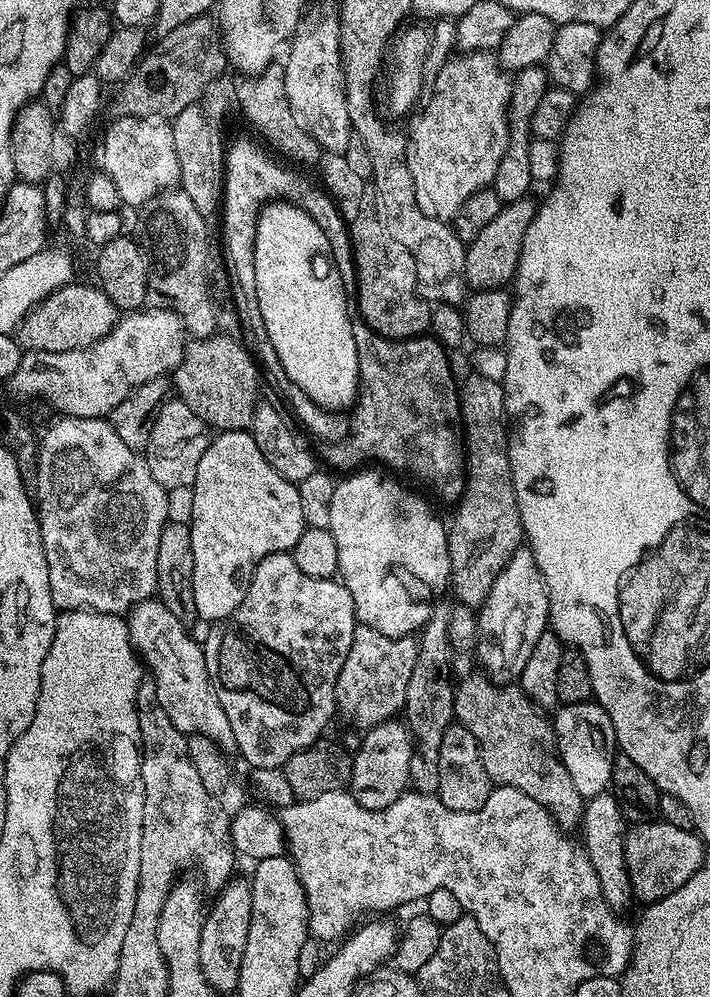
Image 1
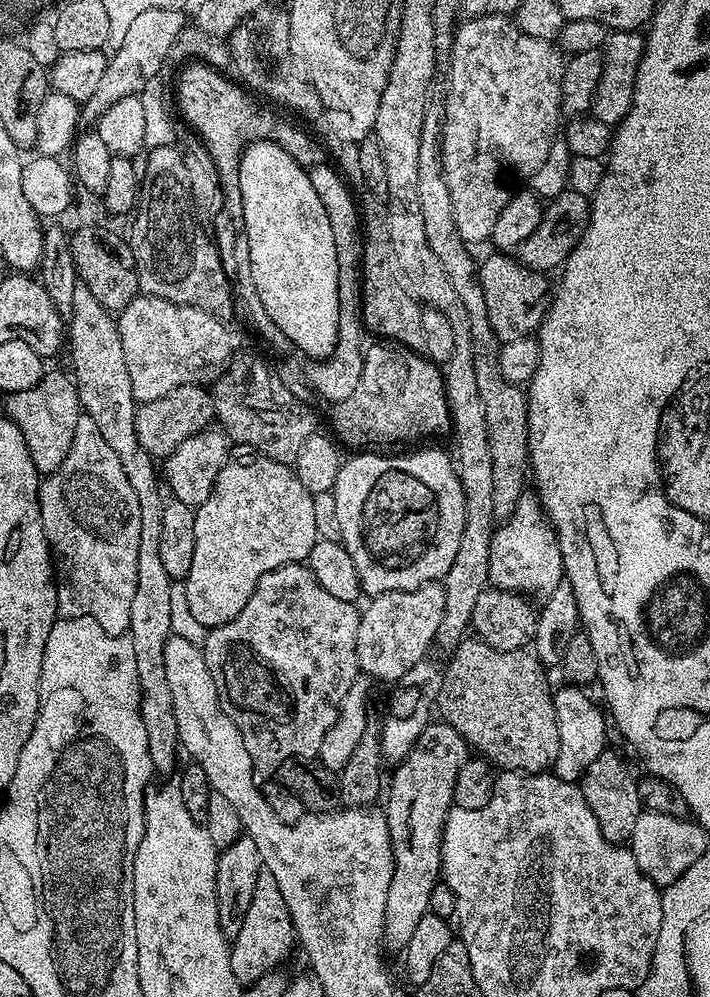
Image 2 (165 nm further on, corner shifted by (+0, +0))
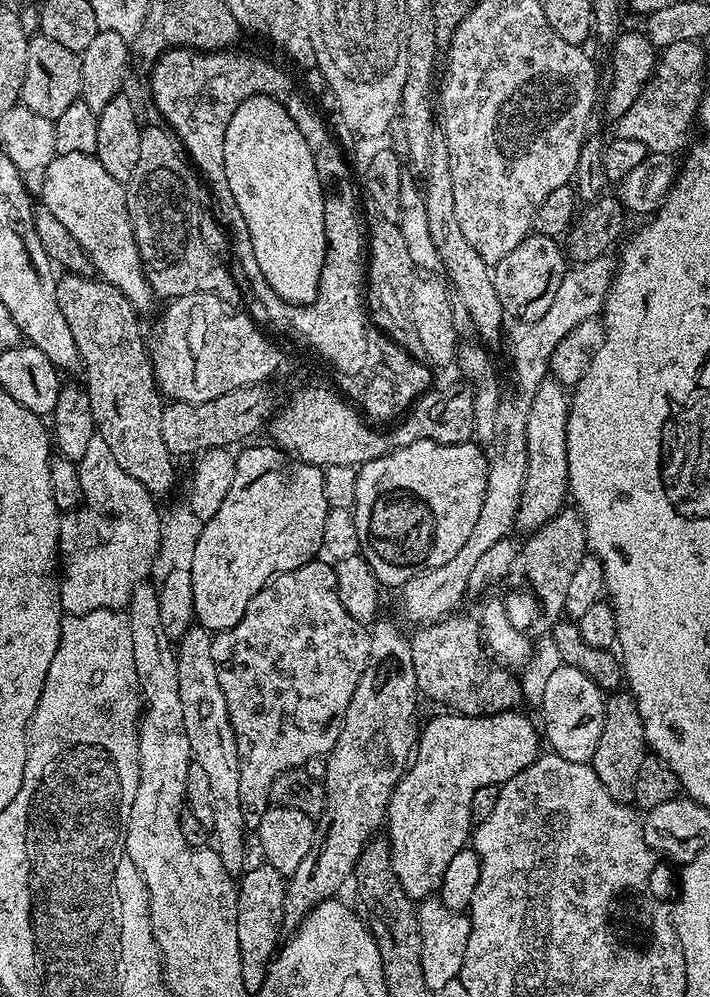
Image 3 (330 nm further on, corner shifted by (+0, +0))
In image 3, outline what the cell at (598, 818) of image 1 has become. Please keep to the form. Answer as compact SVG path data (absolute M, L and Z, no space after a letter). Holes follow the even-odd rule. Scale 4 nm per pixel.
M627 690L611 693L604 702L602 738L598 738L598 750L594 750L590 763L594 774L598 774L598 782L602 782L606 790L610 790L615 800L625 802L632 800L634 781L638 779L638 769L642 767L648 751L648 739L644 737L642 714L632 693Z

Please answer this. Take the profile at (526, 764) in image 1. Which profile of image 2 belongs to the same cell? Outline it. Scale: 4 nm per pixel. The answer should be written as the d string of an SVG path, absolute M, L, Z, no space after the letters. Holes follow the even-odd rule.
M475 638L464 639L451 656L438 697L443 723L458 730L497 769L521 774L549 771L558 758L558 718L552 701L554 688L548 685L540 659L528 650L494 650Z

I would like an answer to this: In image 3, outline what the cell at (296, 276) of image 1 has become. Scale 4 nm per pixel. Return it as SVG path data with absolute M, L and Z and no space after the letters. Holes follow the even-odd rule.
M251 96L234 110L234 118L226 126L224 139L226 158L226 182L234 193L234 202L246 218L250 238L254 246L254 258L258 258L258 270L270 282L274 294L291 304L311 304L320 292L320 275L326 258L326 234L324 233L324 187L320 184L310 146L298 131L294 118L273 96Z

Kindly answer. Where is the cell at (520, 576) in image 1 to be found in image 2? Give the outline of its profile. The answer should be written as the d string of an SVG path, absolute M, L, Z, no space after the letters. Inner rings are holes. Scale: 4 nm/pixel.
M526 490L518 502L512 515L507 517L497 527L496 533L490 542L490 570L488 571L488 583L493 588L501 588L507 592L519 592L528 598L544 598L566 579L564 575L564 555L560 549L560 543L552 525L548 523L548 515L540 504L540 497L535 491Z

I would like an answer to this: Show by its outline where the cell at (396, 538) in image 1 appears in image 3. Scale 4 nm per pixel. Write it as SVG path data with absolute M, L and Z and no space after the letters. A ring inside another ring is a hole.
M423 440L410 446L396 448L382 458L359 465L356 473L356 502L354 515L358 526L360 555L374 570L381 585L399 589L410 578L428 568L437 568L470 538L474 522L478 522L478 510L482 510L482 498L486 494L488 461L485 449L479 443L439 444Z

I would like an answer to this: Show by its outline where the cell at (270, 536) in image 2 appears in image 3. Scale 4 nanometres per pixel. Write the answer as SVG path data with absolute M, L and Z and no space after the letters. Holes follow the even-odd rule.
M265 442L265 444L256 444L253 448L248 447L244 446L239 449L238 455L236 456L234 483L231 484L230 491L226 494L226 499L222 501L222 507L218 509L218 514L214 514L214 518L203 521L199 525L192 546L191 574L194 620L199 627L206 628L213 634L225 632L227 628L234 627L242 618L242 614L246 614L246 606L250 606L254 594L258 594L258 590L265 588L272 581L273 576L281 572L289 572L298 566L307 564L309 560L313 559L319 553L320 543L322 542L322 528L326 526L326 514L329 510L328 503L326 502L323 467L296 460L293 456L288 456L285 452L280 451L279 448L268 442Z

